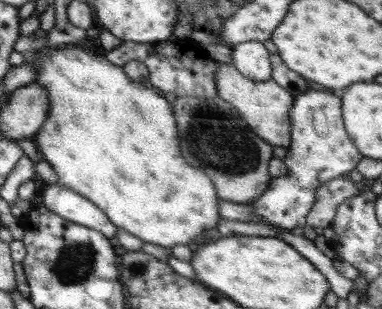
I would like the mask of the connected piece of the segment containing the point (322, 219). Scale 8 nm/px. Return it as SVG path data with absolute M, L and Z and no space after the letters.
M338 176L316 188L316 202L308 214L308 225L319 231L331 226L337 207L346 200L359 196L364 186Z

